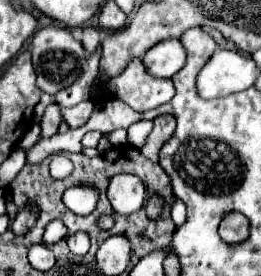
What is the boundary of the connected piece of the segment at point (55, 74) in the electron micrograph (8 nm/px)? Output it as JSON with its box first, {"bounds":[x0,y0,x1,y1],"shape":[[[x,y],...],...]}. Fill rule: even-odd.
{"bounds":[29,26,85,98],"shape":[[[45,26],[45,28],[37,30],[33,34],[29,50],[33,54],[33,68],[37,72],[37,86],[41,88],[41,92],[55,98],[55,94],[59,90],[69,88],[81,76],[83,62],[85,62],[85,50],[83,50],[83,44],[73,38],[69,28]]]}

